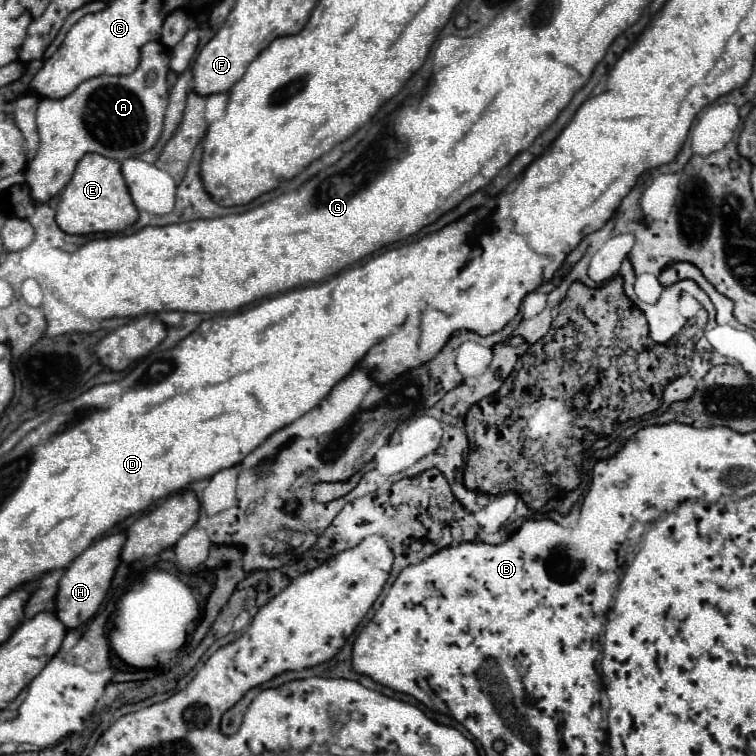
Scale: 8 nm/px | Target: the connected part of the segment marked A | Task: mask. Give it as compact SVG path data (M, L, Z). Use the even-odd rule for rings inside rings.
M148 41L140 53L139 65L130 75L94 77L84 81L64 99L40 99L36 111L40 149L26 169L26 183L36 201L48 201L52 195L58 195L74 175L84 153L98 153L124 161L126 157L136 157L156 145L168 105L166 75L170 71L170 55L160 41ZM90 99L94 99L92 109L96 109L96 127L92 127L92 131L88 127Z

